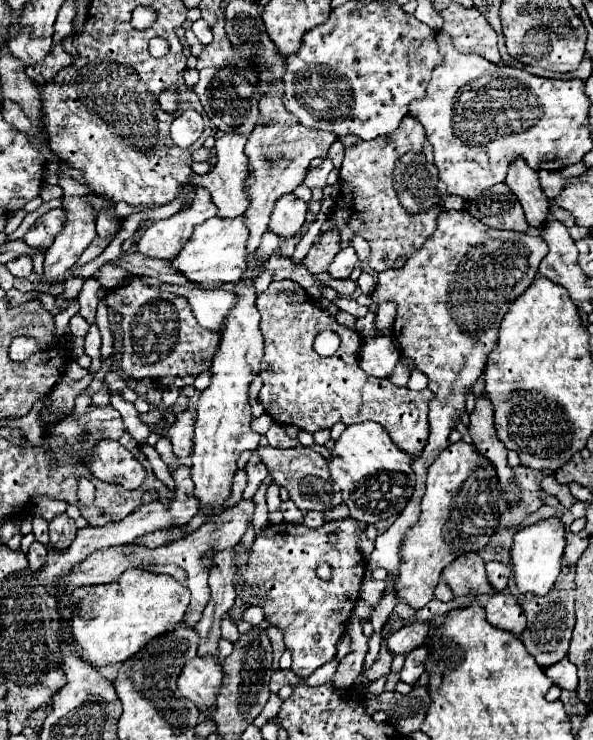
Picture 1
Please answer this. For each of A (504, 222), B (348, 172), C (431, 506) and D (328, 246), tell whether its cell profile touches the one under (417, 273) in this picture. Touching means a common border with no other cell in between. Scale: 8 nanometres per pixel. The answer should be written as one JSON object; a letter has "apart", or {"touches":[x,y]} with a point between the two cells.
{"A":{"touches":[494,227]},"B":{"touches":[429,235]},"C":{"touches":[421,508]},"D":"apart"}

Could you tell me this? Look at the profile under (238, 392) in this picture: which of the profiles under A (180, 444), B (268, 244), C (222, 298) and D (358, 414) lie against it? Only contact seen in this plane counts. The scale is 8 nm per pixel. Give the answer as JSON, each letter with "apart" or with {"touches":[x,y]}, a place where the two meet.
{"A":{"touches":[194,432]},"B":{"touches":[262,255]},"C":{"touches":[229,310]},"D":{"touches":[261,333]}}

